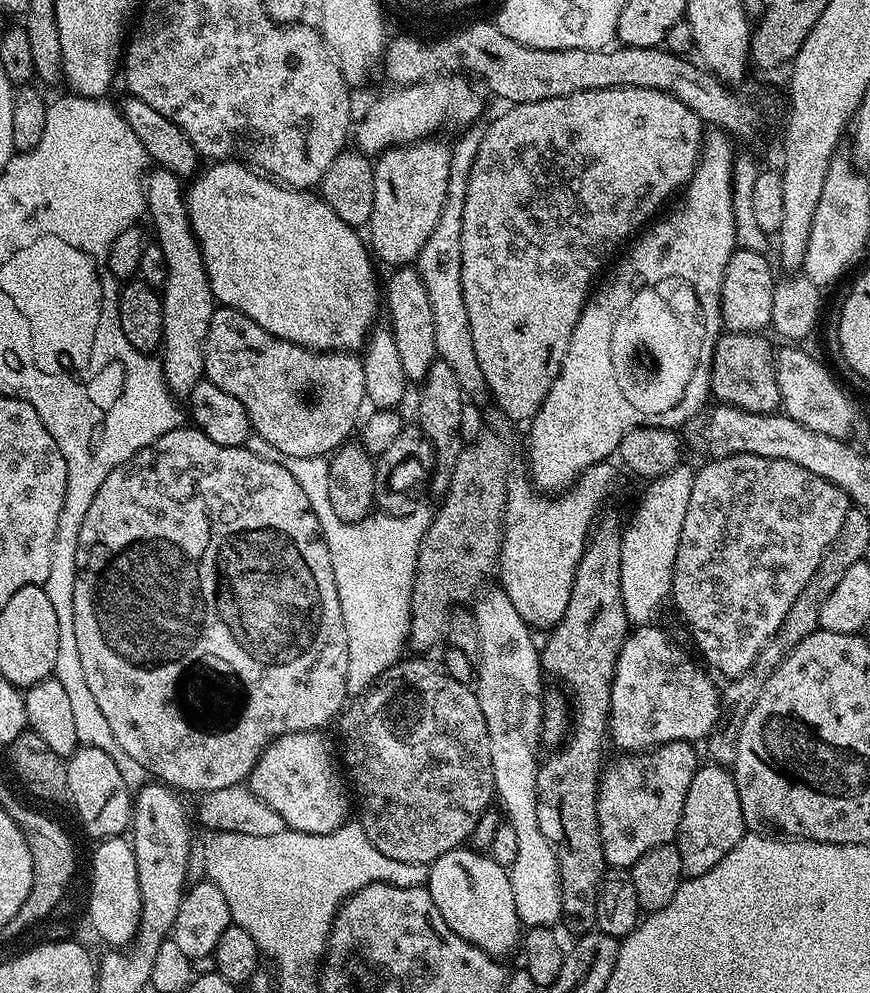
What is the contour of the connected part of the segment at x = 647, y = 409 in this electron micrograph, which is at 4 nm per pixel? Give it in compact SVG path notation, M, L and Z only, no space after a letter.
M712 130L705 135L704 149L700 152L700 161L691 180L688 181L679 197L679 199L681 198L680 205L665 220L657 219L651 225L651 228L653 227L652 232L646 233L640 241L637 239L619 257L619 260L621 260L620 265L616 268L616 273L604 285L601 283L591 293L588 303L584 305L584 310L574 326L574 334L570 334L570 346L566 350L566 358L562 362L558 378L554 378L554 386L550 386L550 394L546 394L542 406L527 425L527 428L529 427L528 468L532 471L530 480L541 493L563 494L567 492L587 468L595 464L605 463L611 457L608 455L611 452L613 455L619 449L622 438L630 430L645 428L646 426L680 430L683 429L683 424L690 423L700 411L703 413L709 407L708 400L710 401L712 396L712 359L716 353L716 344L722 335L722 325L720 323L722 318L722 310L720 309L722 278L726 274L726 266L730 262L730 258L738 251L736 246L736 218L734 216L734 202L732 201L732 165L734 163L732 144L734 144L733 137L729 136L724 130Z

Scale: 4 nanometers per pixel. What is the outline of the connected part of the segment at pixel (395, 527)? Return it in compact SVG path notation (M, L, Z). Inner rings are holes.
M251 435L248 437L248 442L246 447L250 449L251 452L254 454L258 454L258 458L266 458L266 462L275 462L277 466L286 466L286 470L290 470L290 474L294 474L295 480L298 482L298 486L302 486L302 491L306 493L306 498L310 498L310 506L314 510L314 514L318 518L318 522L320 523L320 535L324 537L324 541L326 542L326 550L330 554L330 566L334 570L334 582L338 586L338 602L342 606L342 622L346 626L346 646L350 650L350 662L346 666L346 686L348 687L348 694L349 697L355 698L365 692L368 691L369 688L372 687L373 684L376 683L377 680L379 680L380 675L382 675L383 672L386 671L387 668L393 668L395 664L398 663L398 661L405 655L406 652L406 645L408 643L408 631L410 630L410 618L412 617L412 611L410 610L410 602L412 601L412 587L414 586L414 574L416 573L416 567L418 566L418 550L422 546L422 538L426 534L426 530L428 529L428 522L430 519L430 512L427 512L426 509L424 509L424 506L417 506L416 509L414 509L413 512L410 514L406 514L405 516L390 516L387 514L381 515L379 518L380 520L380 528L364 528L368 526L361 526L360 524L347 524L346 522L342 522L342 518L338 518L338 514L334 514L333 508L330 507L330 466L328 465L329 457L328 456L311 456L310 458L298 458L294 454L282 454L282 450L278 450L271 442L266 442L266 438L262 438L258 435Z

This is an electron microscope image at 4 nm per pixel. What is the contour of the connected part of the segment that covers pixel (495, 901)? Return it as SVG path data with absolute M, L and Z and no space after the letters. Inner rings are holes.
M468 846L442 854L430 865L426 887L438 914L466 942L484 949L486 954L505 958L517 951L522 940L522 925L514 906L514 890L510 886L508 869L498 866L491 855Z

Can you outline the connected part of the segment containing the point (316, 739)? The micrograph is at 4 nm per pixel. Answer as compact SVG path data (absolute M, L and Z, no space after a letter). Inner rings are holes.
M315 730L275 737L260 753L260 760L250 777L252 793L262 798L266 806L278 810L285 825L294 832L326 834L349 819L350 792L346 787L346 776L338 763L337 749L336 752L332 749L324 734Z

